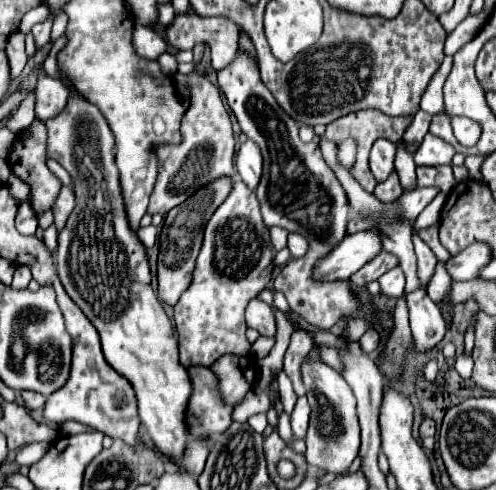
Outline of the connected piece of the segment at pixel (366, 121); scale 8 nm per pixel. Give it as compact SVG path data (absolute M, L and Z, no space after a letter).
M361 110L361 112L351 112L339 120L335 120L333 124L327 126L327 132L323 134L325 140L333 140L335 144L341 144L343 140L347 138L353 138L357 142L357 160L351 168L351 176L367 190L367 192L373 192L375 188L375 180L373 180L373 174L369 172L369 164L367 164L367 156L369 156L369 150L373 146L373 140L377 138L391 138L391 142L399 142L403 138L403 132L405 128L411 124L411 118L391 118L391 116L385 116L383 112L377 112L377 110Z

